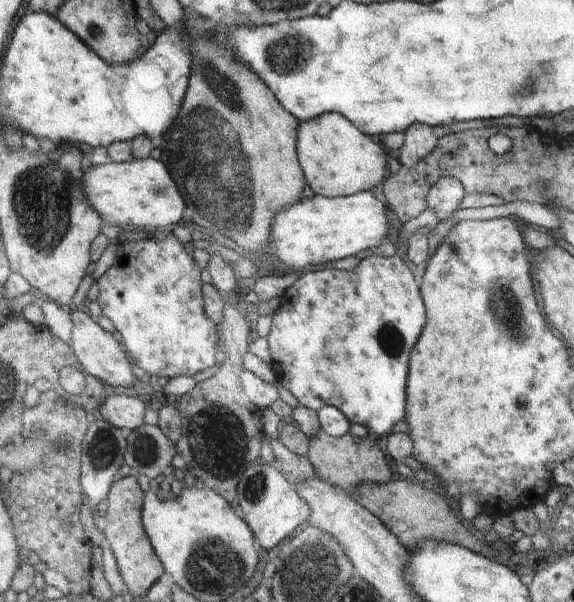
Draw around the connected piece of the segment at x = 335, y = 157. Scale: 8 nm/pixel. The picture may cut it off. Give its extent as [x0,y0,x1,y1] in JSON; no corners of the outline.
[297,113,387,198]

